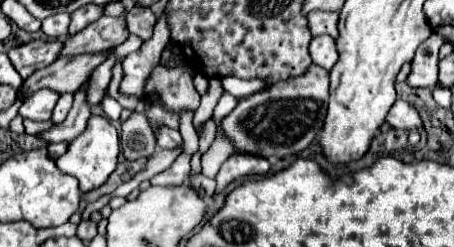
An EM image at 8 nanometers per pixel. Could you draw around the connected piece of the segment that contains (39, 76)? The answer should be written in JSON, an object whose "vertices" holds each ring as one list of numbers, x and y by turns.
{"vertices":[[104,50,98,54,58,58,50,66,36,70,30,78,26,78,22,92,32,94,38,88,52,88,60,94,66,94,66,92,74,94,88,80,88,74,92,74,92,70,98,68,108,56,110,56,110,50]]}

